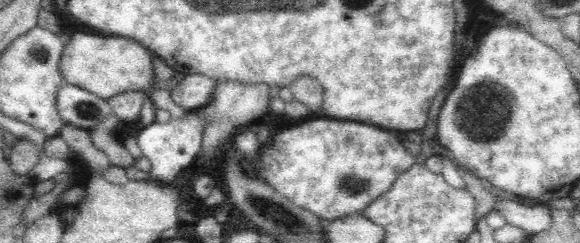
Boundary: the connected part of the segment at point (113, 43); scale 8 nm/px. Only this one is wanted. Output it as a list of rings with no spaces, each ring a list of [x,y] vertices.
[[[74,32],[65,43],[60,58],[60,73],[66,82],[104,100],[130,90],[149,94],[155,87],[152,61],[155,55],[138,41],[120,35],[98,36],[88,32]]]

